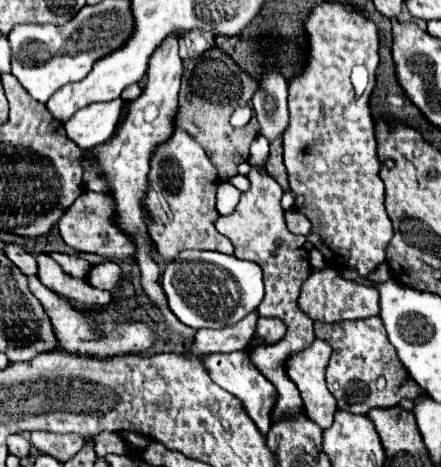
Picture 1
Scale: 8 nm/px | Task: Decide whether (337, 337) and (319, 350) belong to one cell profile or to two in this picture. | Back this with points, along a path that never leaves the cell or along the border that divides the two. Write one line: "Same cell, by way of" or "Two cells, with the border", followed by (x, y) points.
Two cells, with the border (317, 338), (327, 341), (332, 348), (332, 354), (325, 372), (325, 378), (330, 393), (332, 393), (334, 399), (337, 401), (337, 410)

